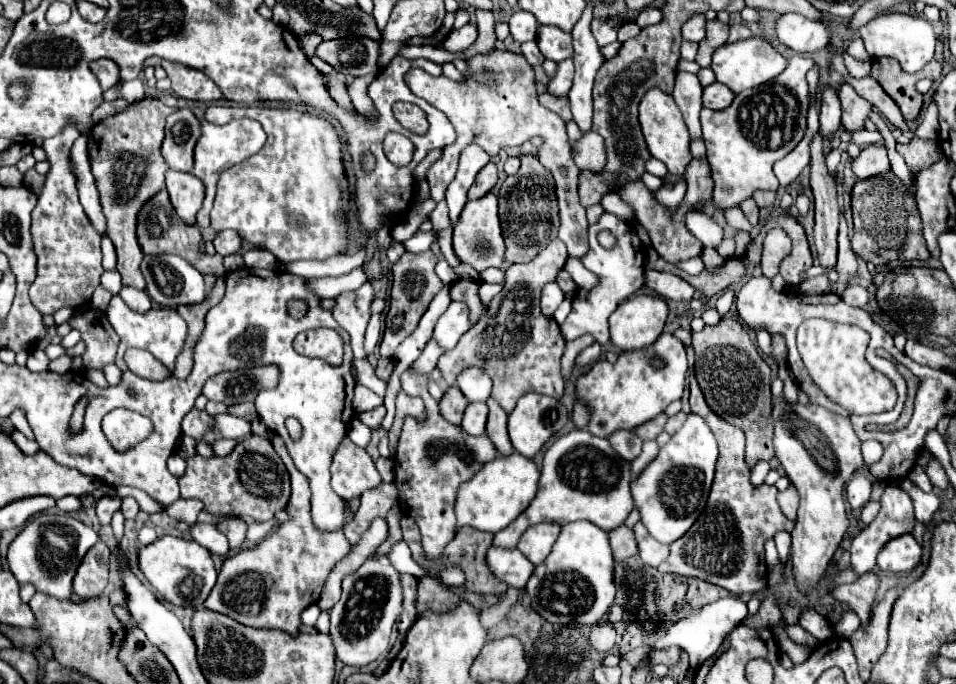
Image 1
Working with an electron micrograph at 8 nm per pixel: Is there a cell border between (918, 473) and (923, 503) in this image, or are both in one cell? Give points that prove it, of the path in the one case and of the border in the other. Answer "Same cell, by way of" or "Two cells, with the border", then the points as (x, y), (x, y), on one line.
Two cells, with the border (907, 476), (909, 480), (911, 480), (913, 484), (916, 484), (921, 490), (923, 490), (923, 492), (932, 493)

